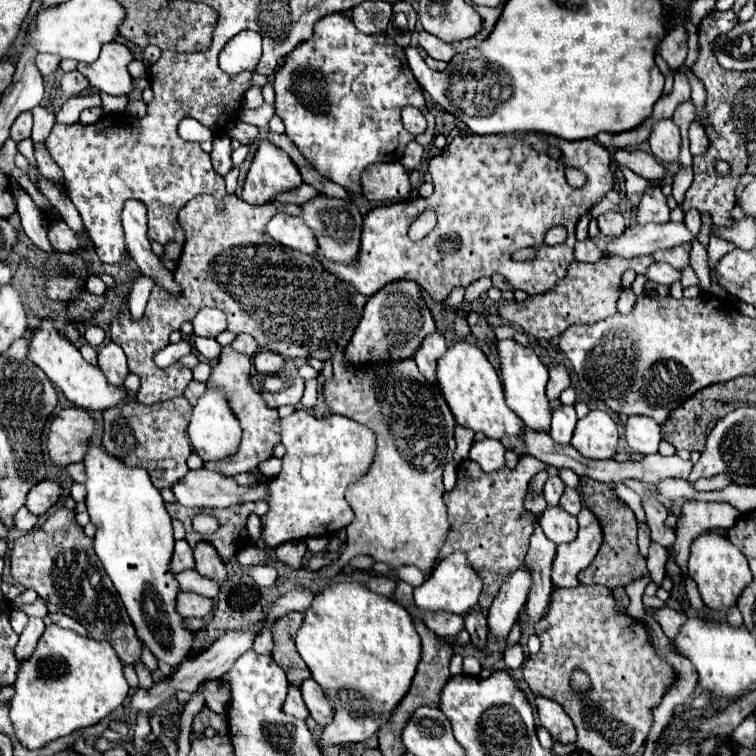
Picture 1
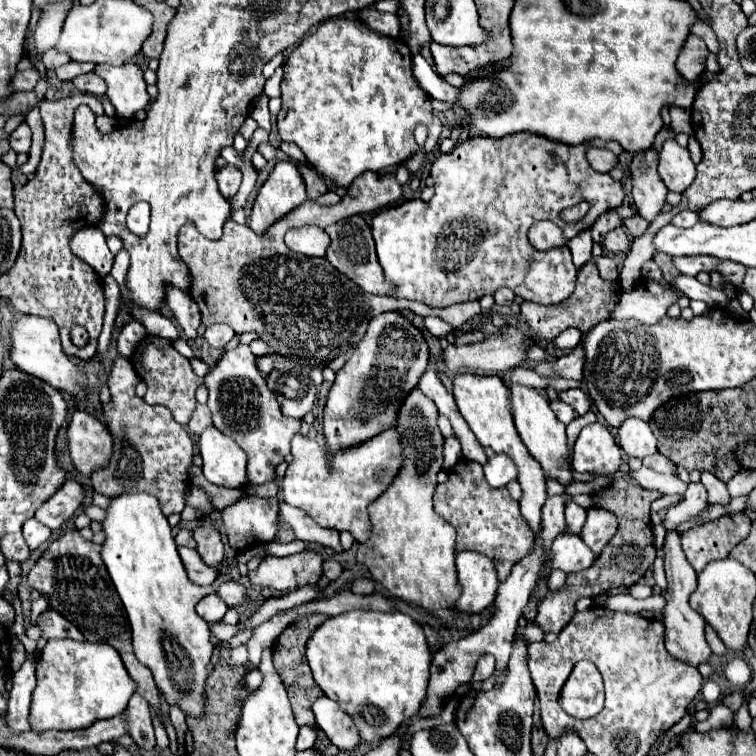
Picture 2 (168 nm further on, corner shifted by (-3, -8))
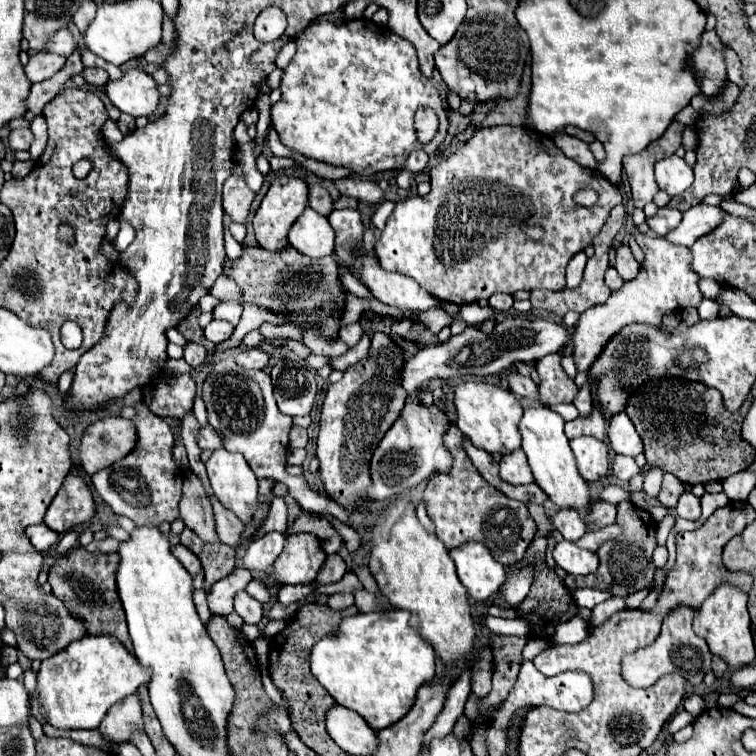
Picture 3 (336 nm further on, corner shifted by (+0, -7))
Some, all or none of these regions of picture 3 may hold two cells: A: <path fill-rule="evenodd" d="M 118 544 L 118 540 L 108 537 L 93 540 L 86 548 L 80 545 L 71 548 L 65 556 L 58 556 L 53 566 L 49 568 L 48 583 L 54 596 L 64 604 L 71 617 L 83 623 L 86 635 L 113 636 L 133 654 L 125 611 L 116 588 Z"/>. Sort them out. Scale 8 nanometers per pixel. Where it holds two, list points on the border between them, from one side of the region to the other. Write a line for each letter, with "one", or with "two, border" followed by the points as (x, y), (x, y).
A: two, border (85, 548), (89, 551), (115, 553)

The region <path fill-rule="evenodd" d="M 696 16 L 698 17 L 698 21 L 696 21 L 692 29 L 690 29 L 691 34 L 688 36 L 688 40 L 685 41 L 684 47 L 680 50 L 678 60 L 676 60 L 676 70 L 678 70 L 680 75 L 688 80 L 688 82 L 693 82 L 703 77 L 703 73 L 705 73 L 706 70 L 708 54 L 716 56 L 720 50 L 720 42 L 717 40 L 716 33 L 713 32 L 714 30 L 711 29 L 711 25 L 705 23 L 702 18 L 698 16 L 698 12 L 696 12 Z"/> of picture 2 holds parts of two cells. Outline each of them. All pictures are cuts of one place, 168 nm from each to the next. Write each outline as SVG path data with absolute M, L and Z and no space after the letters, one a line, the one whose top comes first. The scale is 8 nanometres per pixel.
M696 12L696 16L698 17L698 21L696 21L696 23L692 26L690 33L701 37L701 39L704 40L704 43L706 43L709 53L716 56L720 50L720 42L717 40L716 33L714 33L714 30L711 29L711 25L705 23L702 18L698 16L698 12Z
M690 34L685 41L684 47L678 54L676 60L676 70L688 82L693 82L701 77L706 70L706 61L709 50L706 43L698 35Z

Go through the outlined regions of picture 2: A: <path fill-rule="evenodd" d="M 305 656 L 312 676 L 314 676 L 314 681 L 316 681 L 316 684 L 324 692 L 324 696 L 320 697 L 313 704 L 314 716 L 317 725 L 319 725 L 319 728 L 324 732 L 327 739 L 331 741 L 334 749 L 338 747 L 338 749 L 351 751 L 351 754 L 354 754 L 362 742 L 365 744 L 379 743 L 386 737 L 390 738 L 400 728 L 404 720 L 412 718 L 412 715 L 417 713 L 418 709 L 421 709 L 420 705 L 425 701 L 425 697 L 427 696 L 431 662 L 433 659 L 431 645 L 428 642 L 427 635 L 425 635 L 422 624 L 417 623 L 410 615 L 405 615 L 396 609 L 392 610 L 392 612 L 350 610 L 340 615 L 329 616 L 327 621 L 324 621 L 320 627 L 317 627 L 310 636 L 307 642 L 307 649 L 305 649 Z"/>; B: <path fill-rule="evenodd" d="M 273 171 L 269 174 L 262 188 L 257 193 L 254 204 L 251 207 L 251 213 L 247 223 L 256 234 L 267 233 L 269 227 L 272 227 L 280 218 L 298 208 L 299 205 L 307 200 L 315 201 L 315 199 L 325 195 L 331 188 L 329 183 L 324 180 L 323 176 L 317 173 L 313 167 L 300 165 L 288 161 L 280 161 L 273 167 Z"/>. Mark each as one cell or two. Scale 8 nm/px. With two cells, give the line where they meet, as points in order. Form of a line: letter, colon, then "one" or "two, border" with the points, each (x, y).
A: two, border (324, 696), (331, 698), (352, 716), (353, 723), (363, 741)
B: two, border (298, 166), (297, 169), (303, 178), (308, 199)

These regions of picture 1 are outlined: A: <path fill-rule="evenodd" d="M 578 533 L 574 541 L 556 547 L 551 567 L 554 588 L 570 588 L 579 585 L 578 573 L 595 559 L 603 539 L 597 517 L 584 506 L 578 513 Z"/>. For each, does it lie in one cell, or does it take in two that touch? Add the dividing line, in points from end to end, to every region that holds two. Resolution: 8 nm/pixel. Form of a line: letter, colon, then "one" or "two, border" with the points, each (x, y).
A: one

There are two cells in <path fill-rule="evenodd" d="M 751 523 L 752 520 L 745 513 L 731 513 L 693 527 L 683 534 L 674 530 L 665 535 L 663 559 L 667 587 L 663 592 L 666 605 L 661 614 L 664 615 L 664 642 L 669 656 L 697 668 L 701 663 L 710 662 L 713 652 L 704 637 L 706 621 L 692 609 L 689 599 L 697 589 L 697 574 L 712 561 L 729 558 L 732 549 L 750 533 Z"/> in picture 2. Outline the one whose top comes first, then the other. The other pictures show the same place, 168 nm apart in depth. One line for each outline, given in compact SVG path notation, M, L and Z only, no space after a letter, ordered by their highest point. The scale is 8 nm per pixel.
M731 513L681 534L682 550L695 573L712 561L729 558L732 549L750 533L751 523L745 513Z
M676 530L667 532L665 535L664 549L664 569L667 581L667 587L663 595L666 599L666 605L662 615L664 615L664 642L665 648L669 656L680 660L683 663L697 667L701 663L710 662L713 652L706 637L704 637L704 630L706 621L704 617L692 609L689 599L697 589L697 573L691 567L690 563L684 555L681 545L681 534Z

